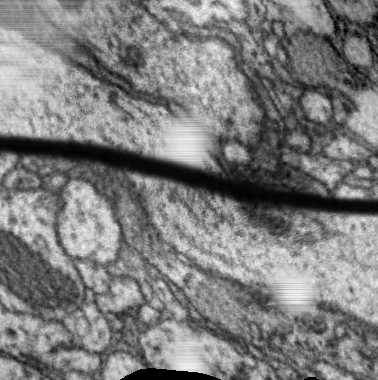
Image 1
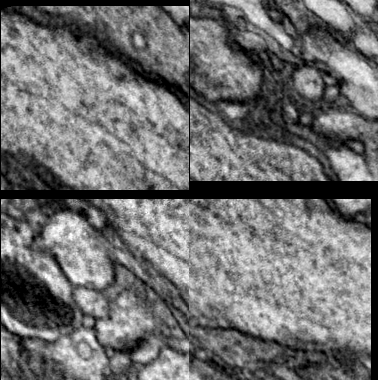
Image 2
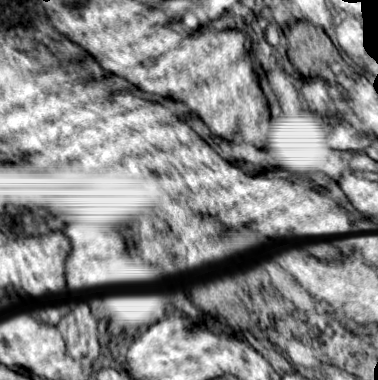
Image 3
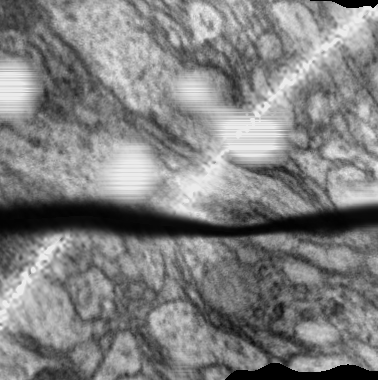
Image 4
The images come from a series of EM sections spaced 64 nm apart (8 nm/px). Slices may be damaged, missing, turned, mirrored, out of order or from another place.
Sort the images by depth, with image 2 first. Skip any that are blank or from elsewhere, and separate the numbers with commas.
2, 1, 3, 4

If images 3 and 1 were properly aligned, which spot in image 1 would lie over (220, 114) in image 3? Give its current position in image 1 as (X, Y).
(212, 112)

